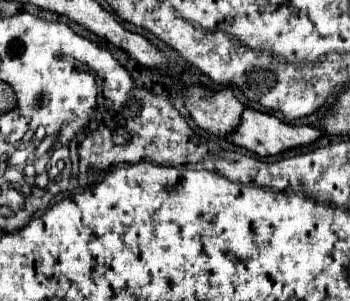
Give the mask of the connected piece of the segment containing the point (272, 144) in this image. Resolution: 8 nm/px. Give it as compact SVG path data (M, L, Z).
M246 109L242 123L228 141L250 149L256 155L276 155L288 149L310 145L320 139L324 131L310 125L288 125L270 113Z

